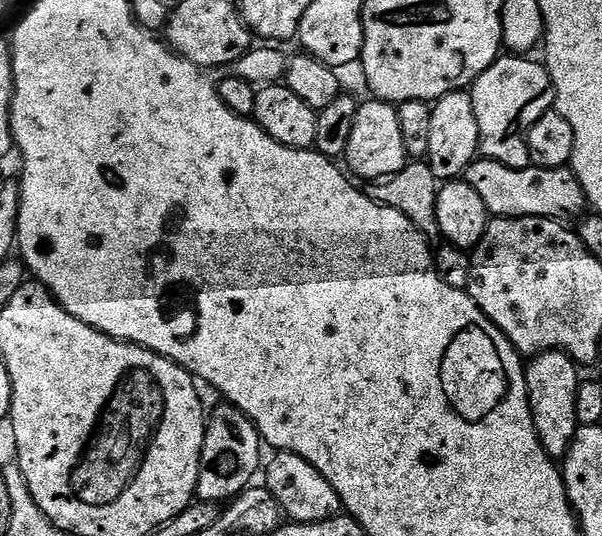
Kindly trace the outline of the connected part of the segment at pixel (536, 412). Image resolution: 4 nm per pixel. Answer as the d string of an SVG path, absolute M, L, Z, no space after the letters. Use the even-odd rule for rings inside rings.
M546 350L529 359L526 371L526 391L530 397L530 411L544 452L555 460L565 459L578 431L576 392L580 381L579 367L561 350Z

